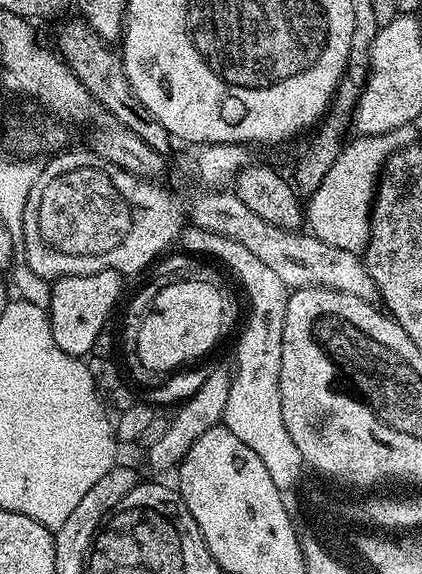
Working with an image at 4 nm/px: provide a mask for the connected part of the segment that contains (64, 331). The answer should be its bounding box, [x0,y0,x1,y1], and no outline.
[47,268,121,358]

